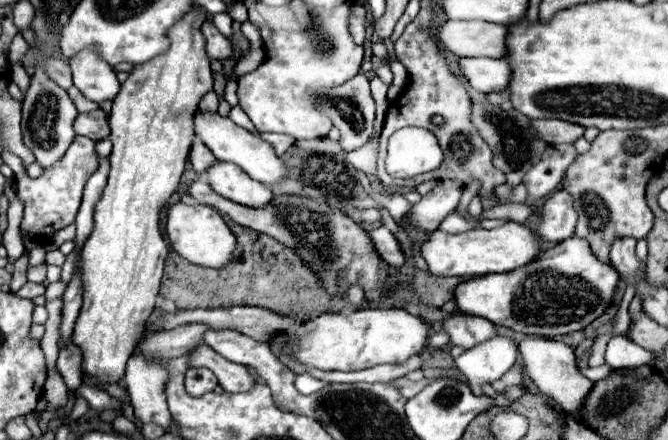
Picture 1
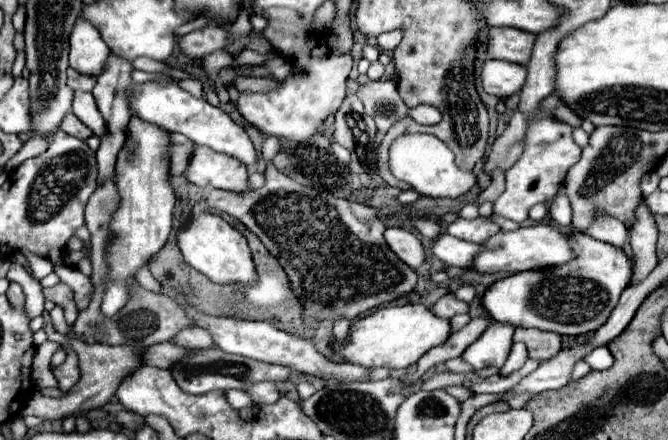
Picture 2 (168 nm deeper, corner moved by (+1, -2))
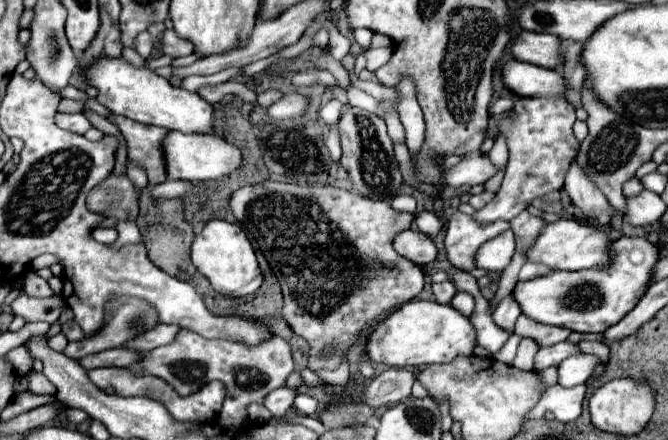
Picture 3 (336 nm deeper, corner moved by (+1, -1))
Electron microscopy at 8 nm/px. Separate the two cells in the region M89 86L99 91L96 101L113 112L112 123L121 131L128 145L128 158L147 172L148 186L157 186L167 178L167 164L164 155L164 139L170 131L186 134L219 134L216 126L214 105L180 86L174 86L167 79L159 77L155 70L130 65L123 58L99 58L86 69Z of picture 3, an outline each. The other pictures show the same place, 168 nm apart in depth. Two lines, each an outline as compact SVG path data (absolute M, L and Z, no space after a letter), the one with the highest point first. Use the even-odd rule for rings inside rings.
M99 58L86 69L89 86L99 91L96 101L115 115L132 119L137 123L156 125L164 130L181 131L186 134L219 134L216 126L214 105L180 86L174 86L167 79L159 77L155 70L130 65L123 58Z
M120 115L112 116L112 123L121 131L128 145L128 158L147 172L148 186L157 186L167 178L164 139L170 130L156 125L137 123Z

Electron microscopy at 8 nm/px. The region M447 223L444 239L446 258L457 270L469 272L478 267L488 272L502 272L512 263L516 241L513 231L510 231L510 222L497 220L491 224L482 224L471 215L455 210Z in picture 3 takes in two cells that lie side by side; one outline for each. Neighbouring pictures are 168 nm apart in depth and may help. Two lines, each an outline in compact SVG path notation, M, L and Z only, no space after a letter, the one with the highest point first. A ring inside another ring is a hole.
M455 210L447 223L444 239L446 258L457 270L466 272L476 267L474 256L480 245L497 237L502 231L510 230L510 222L497 220L482 224L460 210Z
M502 231L497 237L479 246L474 264L488 272L502 272L512 263L514 253L516 241L513 231Z

